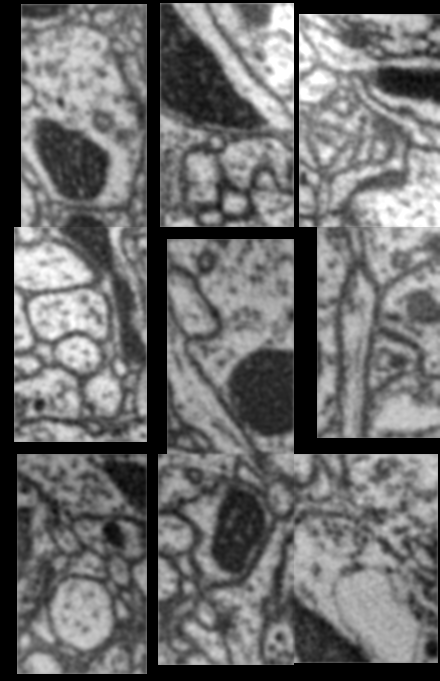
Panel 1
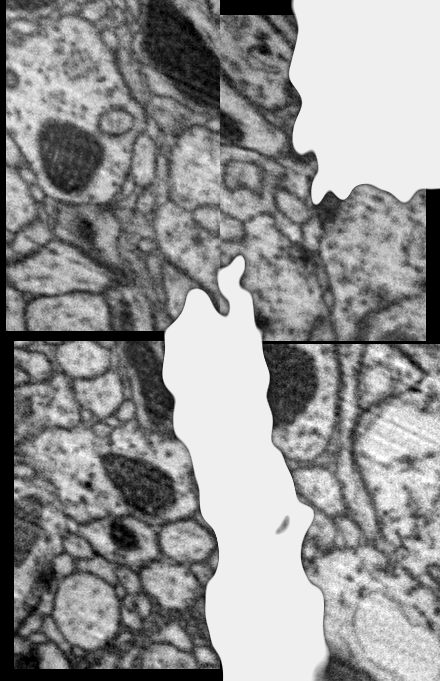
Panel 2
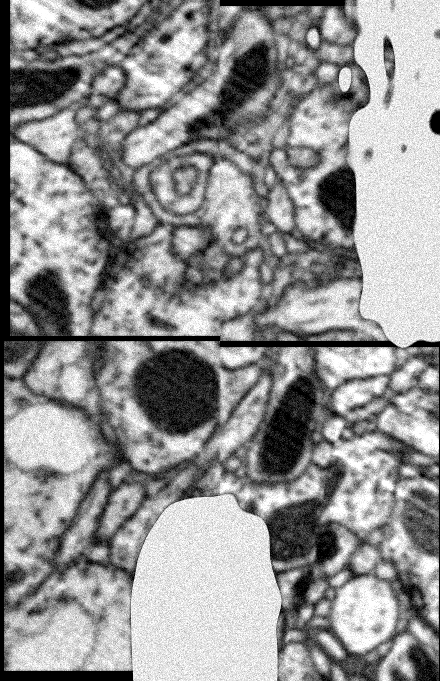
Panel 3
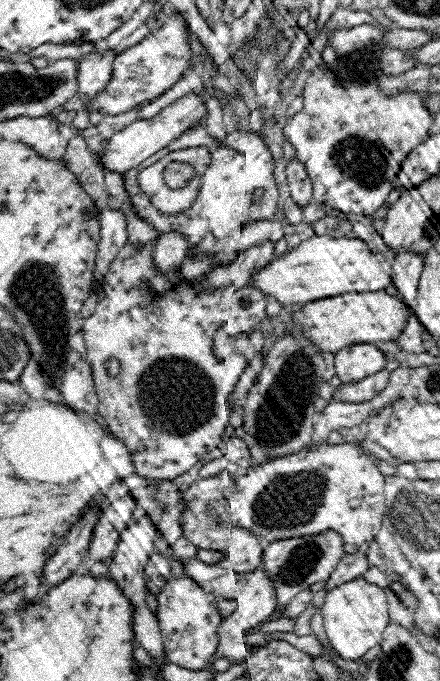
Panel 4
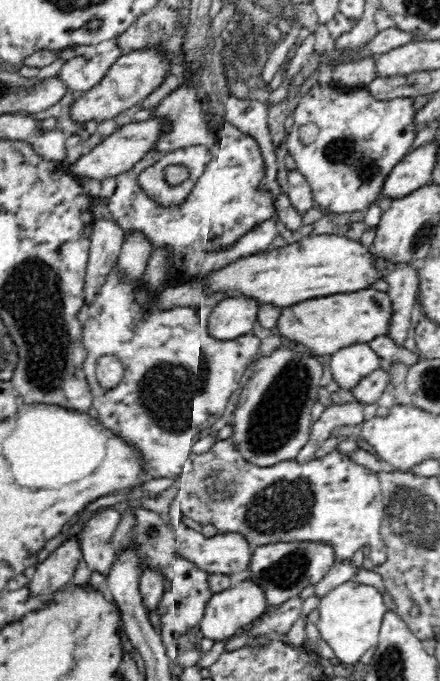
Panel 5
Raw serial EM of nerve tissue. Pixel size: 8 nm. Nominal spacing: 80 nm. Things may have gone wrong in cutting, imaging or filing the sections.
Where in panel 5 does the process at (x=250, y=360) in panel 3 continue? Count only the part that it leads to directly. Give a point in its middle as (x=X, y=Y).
(x=233, y=319)

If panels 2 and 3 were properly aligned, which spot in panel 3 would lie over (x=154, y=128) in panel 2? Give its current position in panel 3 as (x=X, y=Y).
(x=272, y=163)

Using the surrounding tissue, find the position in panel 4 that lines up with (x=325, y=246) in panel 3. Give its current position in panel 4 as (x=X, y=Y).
(x=344, y=207)

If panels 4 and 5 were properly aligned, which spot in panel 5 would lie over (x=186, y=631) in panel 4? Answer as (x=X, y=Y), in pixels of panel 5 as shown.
(x=187, y=602)

